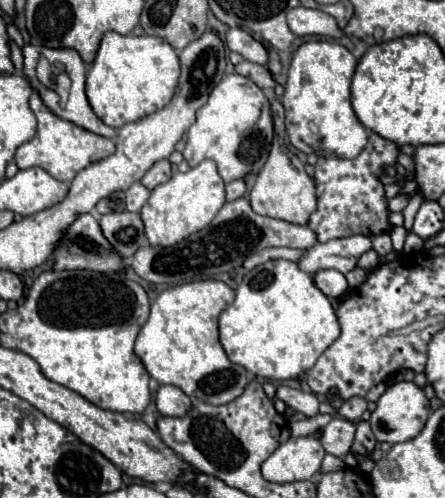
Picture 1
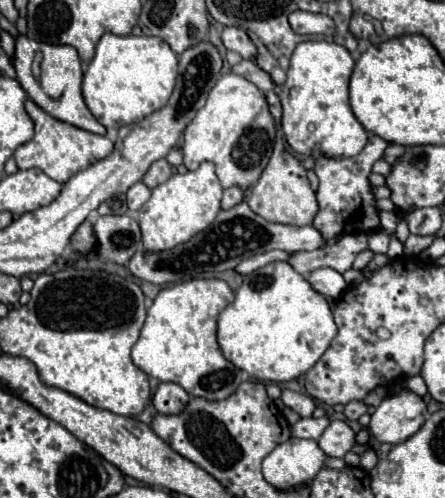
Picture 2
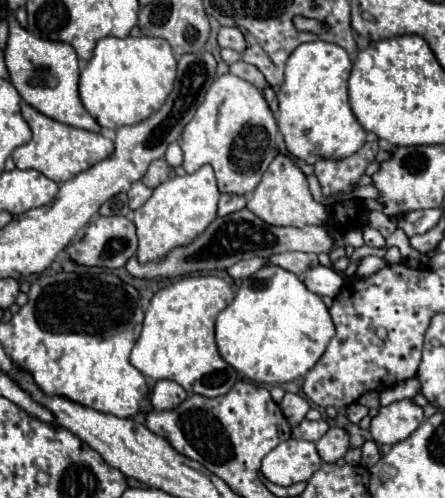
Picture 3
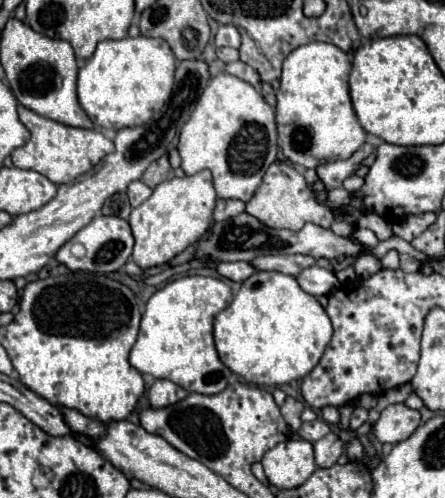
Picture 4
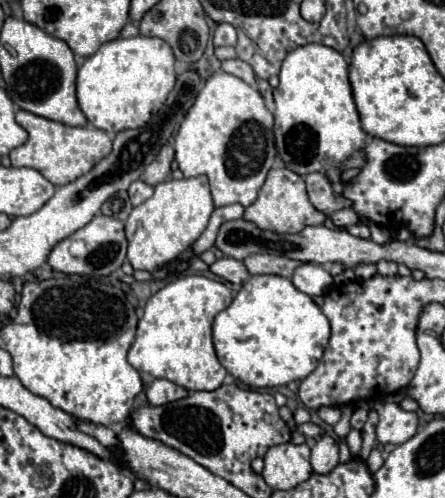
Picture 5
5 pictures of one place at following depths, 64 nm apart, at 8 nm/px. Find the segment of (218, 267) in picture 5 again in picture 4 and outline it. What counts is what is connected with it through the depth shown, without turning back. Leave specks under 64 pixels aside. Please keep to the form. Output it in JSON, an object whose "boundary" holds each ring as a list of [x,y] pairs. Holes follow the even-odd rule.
{"boundary":[[[218,262],[216,270],[220,276],[232,282],[244,282],[254,272],[254,268],[248,262]]]}

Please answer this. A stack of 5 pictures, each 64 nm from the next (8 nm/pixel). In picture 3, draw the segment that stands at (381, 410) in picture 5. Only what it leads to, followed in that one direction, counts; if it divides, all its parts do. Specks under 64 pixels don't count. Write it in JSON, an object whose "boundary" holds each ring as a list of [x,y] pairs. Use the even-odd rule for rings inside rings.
{"boundary":[[[400,400],[380,408],[378,416],[372,418],[370,434],[378,444],[396,444],[406,440],[422,420],[424,414],[420,406],[412,404],[410,400]]]}

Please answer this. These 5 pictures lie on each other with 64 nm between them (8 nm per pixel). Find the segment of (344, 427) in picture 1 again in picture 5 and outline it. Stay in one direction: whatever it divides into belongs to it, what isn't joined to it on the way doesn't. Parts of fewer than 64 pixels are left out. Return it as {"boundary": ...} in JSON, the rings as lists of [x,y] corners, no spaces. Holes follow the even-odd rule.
{"boundary":[[[322,436],[312,446],[310,464],[314,474],[330,474],[338,466],[338,444],[330,436]]]}

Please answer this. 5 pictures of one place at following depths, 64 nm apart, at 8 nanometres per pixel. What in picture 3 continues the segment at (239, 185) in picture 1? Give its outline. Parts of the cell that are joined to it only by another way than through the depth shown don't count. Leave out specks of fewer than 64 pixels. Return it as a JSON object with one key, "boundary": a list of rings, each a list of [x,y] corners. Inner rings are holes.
{"boundary":[[[222,194],[220,202],[218,202],[218,216],[228,216],[228,214],[234,214],[234,212],[240,212],[244,206],[246,206],[244,196]]]}

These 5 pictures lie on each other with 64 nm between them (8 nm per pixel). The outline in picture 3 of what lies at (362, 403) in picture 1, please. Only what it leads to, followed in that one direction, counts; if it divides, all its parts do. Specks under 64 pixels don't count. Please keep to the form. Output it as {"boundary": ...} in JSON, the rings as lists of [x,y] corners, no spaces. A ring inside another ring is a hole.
{"boundary":[[[352,404],[352,406],[348,406],[346,416],[348,416],[348,420],[350,420],[352,424],[360,424],[360,420],[362,420],[364,416],[368,416],[368,408],[362,406],[362,404]]]}

